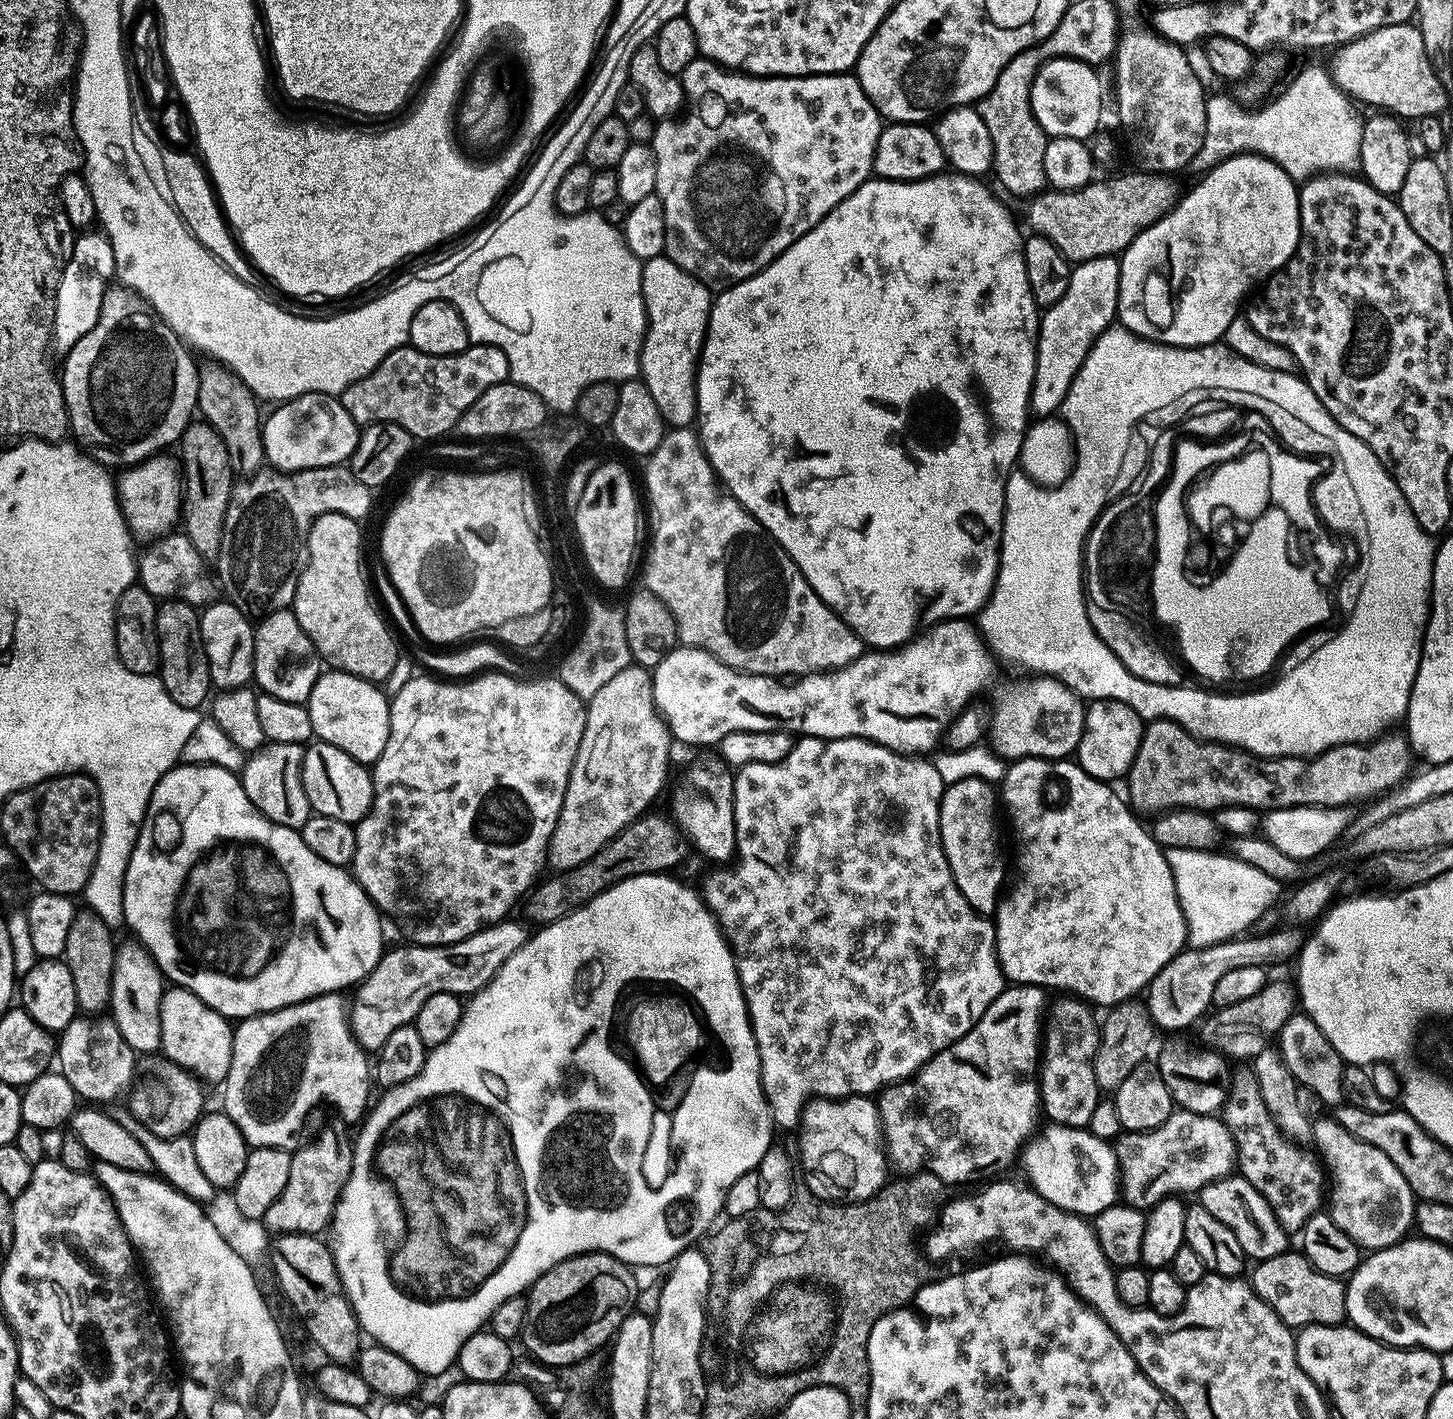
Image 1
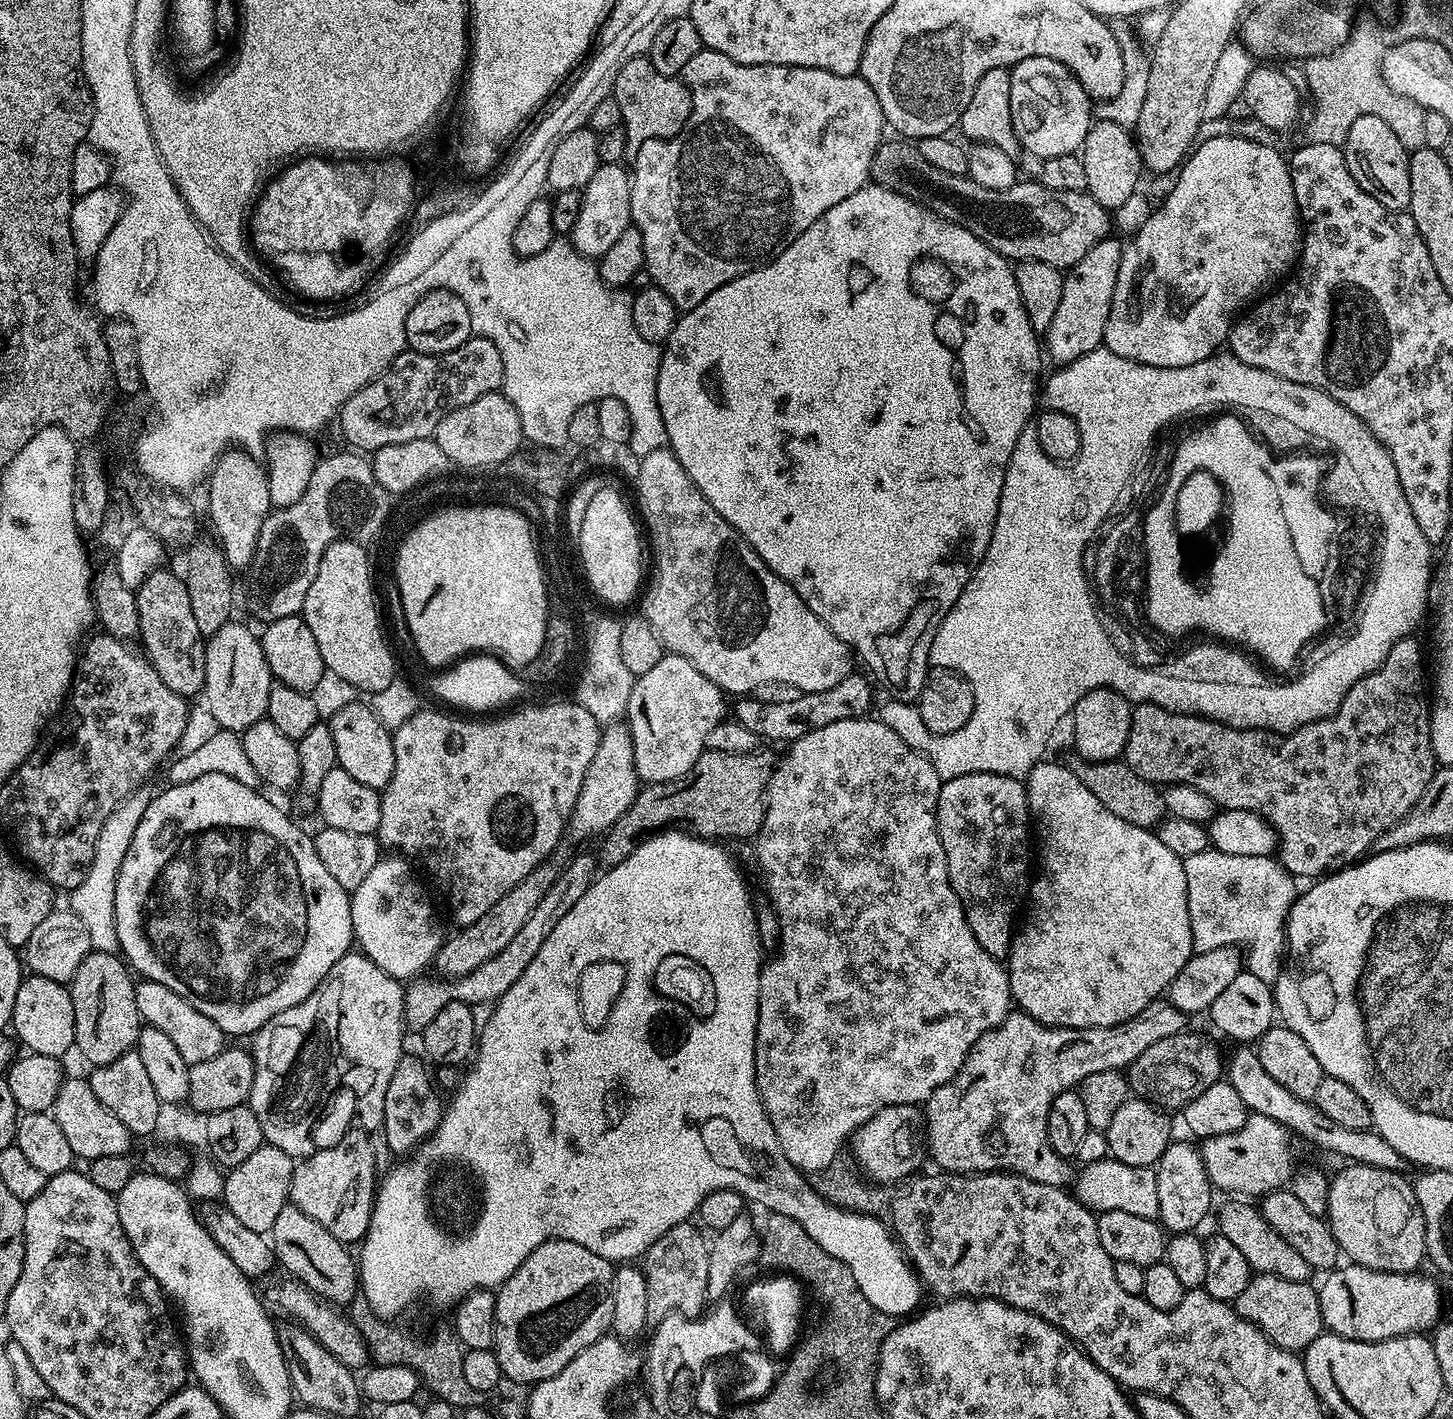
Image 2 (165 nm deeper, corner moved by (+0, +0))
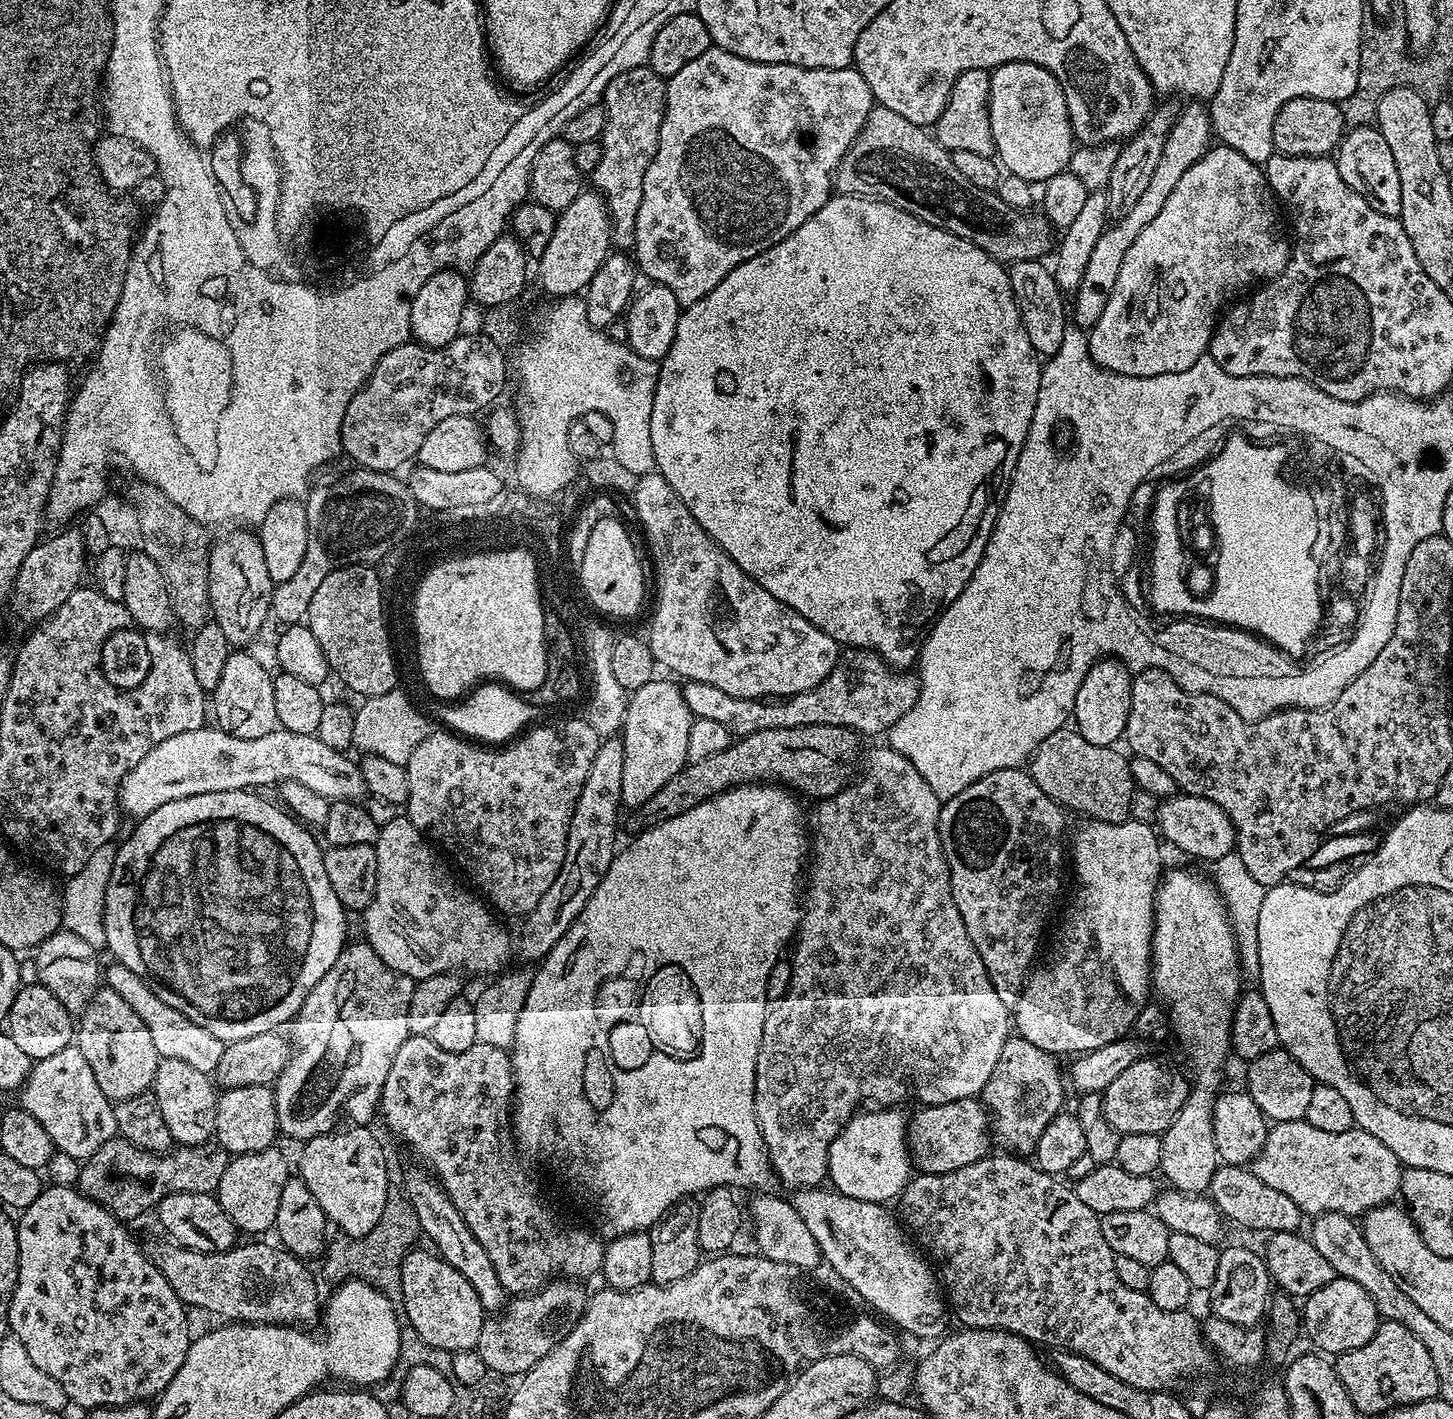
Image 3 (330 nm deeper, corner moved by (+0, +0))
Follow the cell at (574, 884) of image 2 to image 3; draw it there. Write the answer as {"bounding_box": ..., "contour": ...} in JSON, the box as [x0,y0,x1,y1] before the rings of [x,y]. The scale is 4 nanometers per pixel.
{"bounding_box":[514,735,625,962],"contour":[[[619,735],[601,739],[598,754],[594,754],[594,762],[590,766],[590,774],[586,774],[586,786],[582,786],[582,794],[578,794],[578,802],[570,818],[562,870],[558,878],[554,878],[550,890],[542,894],[542,902],[538,902],[538,906],[534,906],[534,910],[523,917],[520,940],[518,936],[514,948],[524,962],[539,962],[546,954],[550,954],[558,938],[562,938],[562,934],[570,930],[574,918],[578,918],[590,894],[598,890],[598,882],[602,882],[606,870],[610,870],[610,862],[618,851],[616,823],[622,813],[622,762],[625,758],[624,741]]]}

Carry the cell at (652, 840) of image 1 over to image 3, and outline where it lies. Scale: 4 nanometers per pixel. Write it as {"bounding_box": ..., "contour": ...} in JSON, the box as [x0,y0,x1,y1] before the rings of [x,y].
{"bounding_box":[628,724,861,834],"contour":[[[829,724],[758,730],[749,736],[741,736],[729,743],[722,754],[702,758],[702,762],[685,764],[681,772],[674,774],[674,778],[658,790],[658,794],[651,796],[641,808],[629,815],[632,817],[628,824],[633,833],[639,834],[670,818],[678,818],[678,814],[686,814],[686,810],[694,810],[694,806],[706,802],[711,796],[749,784],[774,784],[815,798],[836,796],[853,779],[852,771],[860,756],[860,740],[861,737],[852,729]]]}

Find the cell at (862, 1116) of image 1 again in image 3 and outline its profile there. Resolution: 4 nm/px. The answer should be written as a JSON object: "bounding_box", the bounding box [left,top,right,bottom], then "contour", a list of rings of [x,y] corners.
{"bounding_box":[907,1099,990,1174],"contour":[[[979,1099],[955,1100],[945,1104],[930,1104],[919,1109],[916,1117],[911,1117],[907,1125],[908,1150],[913,1165],[921,1173],[946,1174],[954,1170],[962,1170],[962,1166],[970,1166],[970,1162],[978,1162],[983,1156],[989,1155],[990,1148],[990,1117],[988,1109]]]}

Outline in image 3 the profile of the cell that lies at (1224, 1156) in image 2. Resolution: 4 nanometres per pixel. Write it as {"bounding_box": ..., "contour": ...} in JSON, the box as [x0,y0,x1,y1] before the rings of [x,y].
{"bounding_box":[1250,1120,1404,1218],"contour":[[[1304,1120],[1282,1122],[1281,1124],[1273,1123],[1269,1127],[1268,1137],[1259,1156],[1250,1165],[1250,1170],[1258,1178],[1262,1178],[1262,1182],[1266,1182],[1266,1186],[1271,1186],[1273,1190],[1282,1190],[1282,1194],[1286,1194],[1286,1198],[1290,1198],[1294,1202],[1294,1206],[1298,1206],[1301,1213],[1307,1214],[1309,1217],[1321,1216],[1323,1212],[1341,1212],[1353,1218],[1363,1217],[1364,1213],[1371,1210],[1371,1208],[1393,1203],[1400,1196],[1400,1179],[1404,1173],[1404,1168],[1399,1158],[1394,1154],[1394,1150],[1382,1146],[1382,1142],[1378,1142],[1378,1138],[1374,1138],[1374,1134],[1363,1132],[1361,1128],[1355,1126],[1342,1134],[1329,1134],[1326,1130],[1317,1130],[1315,1126],[1310,1126]]]}

